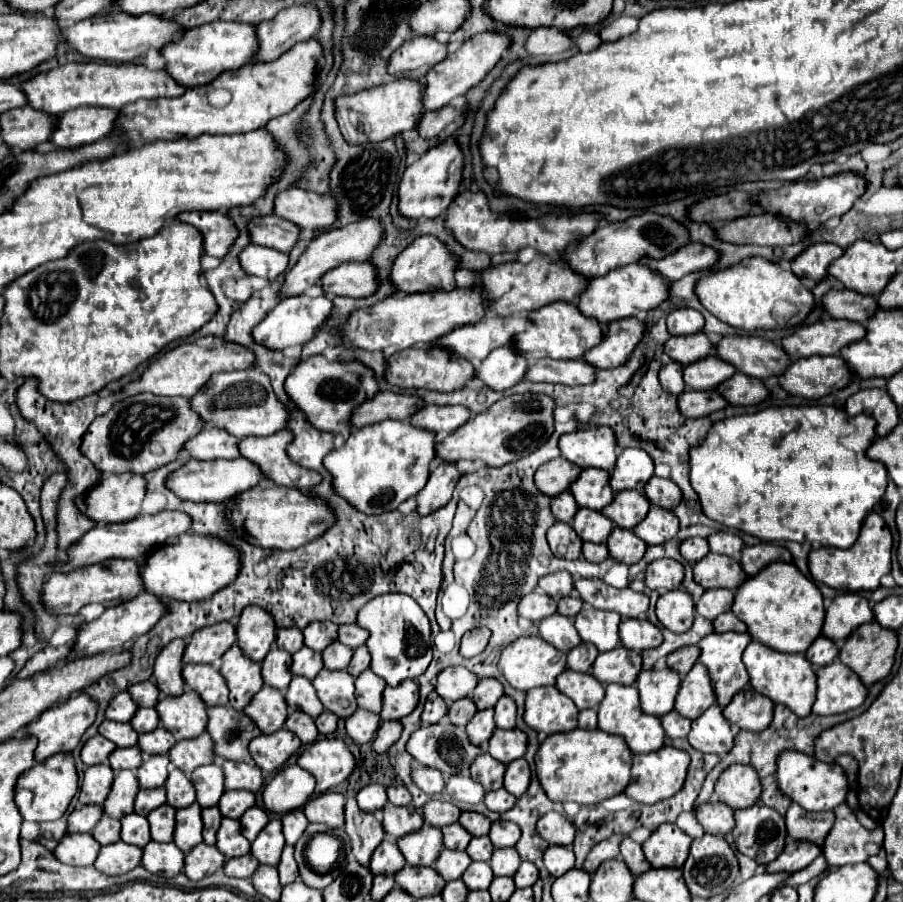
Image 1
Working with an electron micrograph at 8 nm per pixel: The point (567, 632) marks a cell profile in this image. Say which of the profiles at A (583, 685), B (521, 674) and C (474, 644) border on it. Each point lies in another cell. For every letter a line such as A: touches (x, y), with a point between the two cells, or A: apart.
A: apart
B: touches (550, 644)
C: apart

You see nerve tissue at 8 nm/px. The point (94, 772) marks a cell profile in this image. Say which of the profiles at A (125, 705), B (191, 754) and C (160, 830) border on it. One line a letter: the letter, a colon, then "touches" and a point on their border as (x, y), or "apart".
A: apart
B: apart
C: apart

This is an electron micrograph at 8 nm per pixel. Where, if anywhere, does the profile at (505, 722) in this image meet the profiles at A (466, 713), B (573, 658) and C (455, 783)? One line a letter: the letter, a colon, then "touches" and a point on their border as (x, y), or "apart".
A: apart
B: apart
C: apart

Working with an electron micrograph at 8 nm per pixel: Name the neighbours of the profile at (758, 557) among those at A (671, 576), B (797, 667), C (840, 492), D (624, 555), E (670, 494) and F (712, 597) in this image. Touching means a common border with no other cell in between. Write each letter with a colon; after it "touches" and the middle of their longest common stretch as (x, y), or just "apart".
A: apart
B: apart
C: touches (772, 541)
D: apart
E: apart
F: apart

